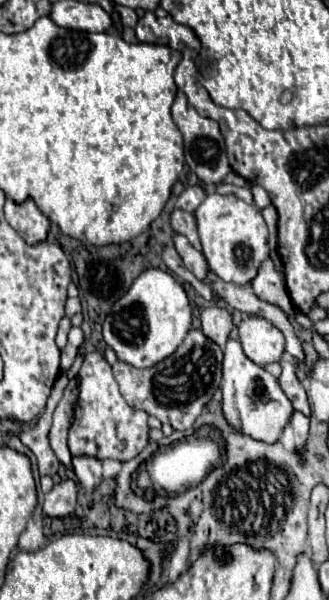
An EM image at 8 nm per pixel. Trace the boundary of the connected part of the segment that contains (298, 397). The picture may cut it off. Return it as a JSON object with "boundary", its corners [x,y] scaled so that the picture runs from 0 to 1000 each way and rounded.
{"boundary":[[[857,602],[857,625],[845,628],[863,655],[875,658],[875,665],[888,668],[894,682],[912,685],[918,692],[942,695],[942,675],[936,675],[936,662],[930,662],[930,652],[924,645],[912,642],[900,622],[894,622],[894,612],[875,612],[875,602]]]}

